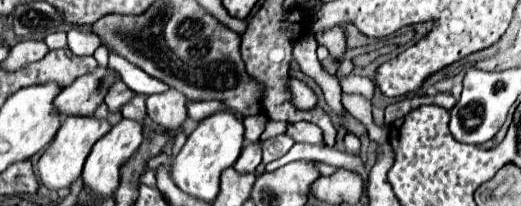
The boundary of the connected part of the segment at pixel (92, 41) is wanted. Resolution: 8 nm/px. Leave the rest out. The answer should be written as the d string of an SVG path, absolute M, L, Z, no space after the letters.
M70 28L68 30L68 48L74 52L74 54L94 54L94 50L100 46L100 40L98 36L94 34L84 34L76 28Z

